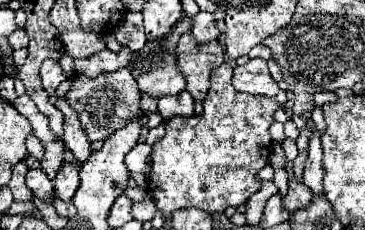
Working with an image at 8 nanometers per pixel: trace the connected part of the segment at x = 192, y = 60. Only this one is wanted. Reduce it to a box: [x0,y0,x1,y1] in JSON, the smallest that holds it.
[176,32,224,102]

